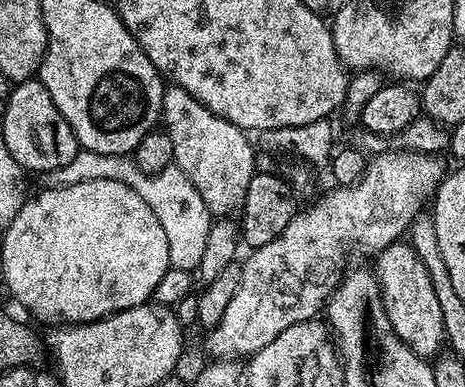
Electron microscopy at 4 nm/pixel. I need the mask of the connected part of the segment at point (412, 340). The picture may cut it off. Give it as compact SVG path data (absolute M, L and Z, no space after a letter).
M403 240L392 242L378 252L380 254L377 281L382 305L385 311L387 310L387 318L391 321L392 328L395 329L394 337L420 357L426 360L434 359L440 353L439 345L445 342L444 315L441 312L441 304L437 304L438 292L435 291L434 282L427 271L426 262Z

